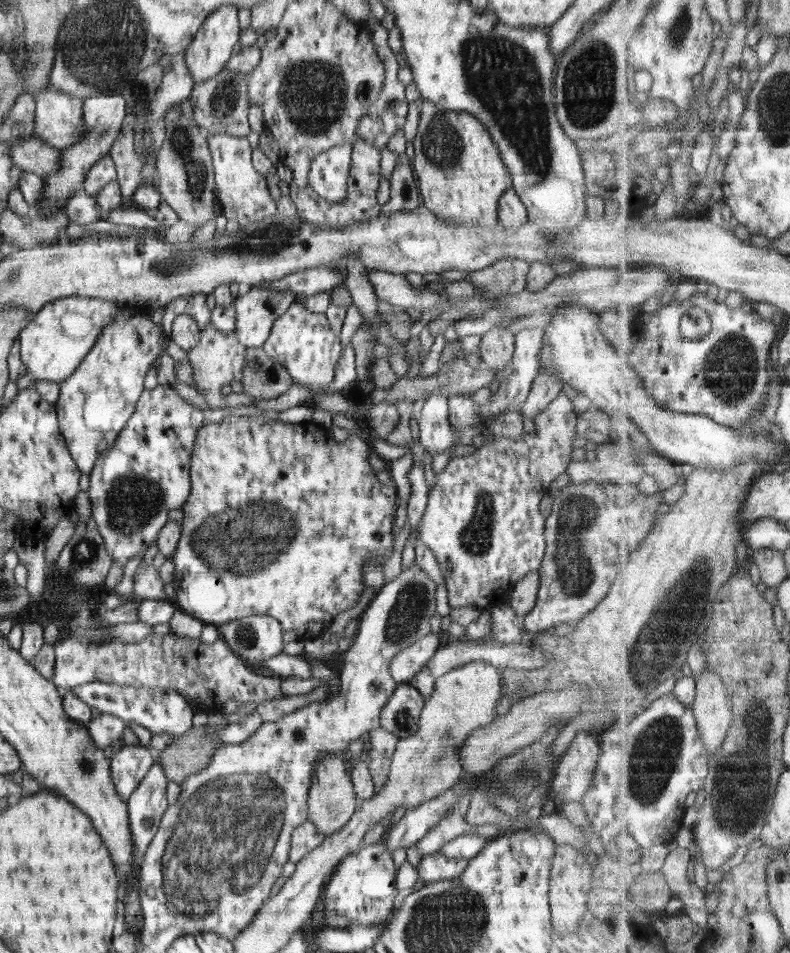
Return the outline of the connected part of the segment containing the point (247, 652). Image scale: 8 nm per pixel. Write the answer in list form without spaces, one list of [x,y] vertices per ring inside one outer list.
[[[266,614],[234,618],[218,626],[229,648],[247,663],[266,661],[282,653],[283,631],[280,622]]]

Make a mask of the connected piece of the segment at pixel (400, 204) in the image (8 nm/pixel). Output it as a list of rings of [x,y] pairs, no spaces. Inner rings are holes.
[[[397,154],[396,157],[398,157],[396,168],[389,178],[390,200],[381,207],[382,215],[398,211],[412,212],[418,209],[422,200],[410,160],[406,154],[404,156]]]

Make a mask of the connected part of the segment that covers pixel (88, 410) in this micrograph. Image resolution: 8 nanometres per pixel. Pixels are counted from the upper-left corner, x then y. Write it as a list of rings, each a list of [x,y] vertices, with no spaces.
[[[126,306],[123,314],[117,314],[112,322],[98,335],[96,344],[76,367],[74,374],[60,383],[60,396],[54,404],[61,434],[67,442],[71,457],[81,470],[81,474],[90,474],[99,456],[110,448],[128,419],[135,411],[138,399],[145,389],[144,379],[151,364],[164,353],[160,340],[160,327],[150,316],[150,310],[139,310]]]

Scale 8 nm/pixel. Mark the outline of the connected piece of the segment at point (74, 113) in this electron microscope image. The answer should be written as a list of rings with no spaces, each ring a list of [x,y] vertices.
[[[52,89],[42,90],[35,98],[35,134],[42,142],[62,149],[85,138],[83,99]]]

